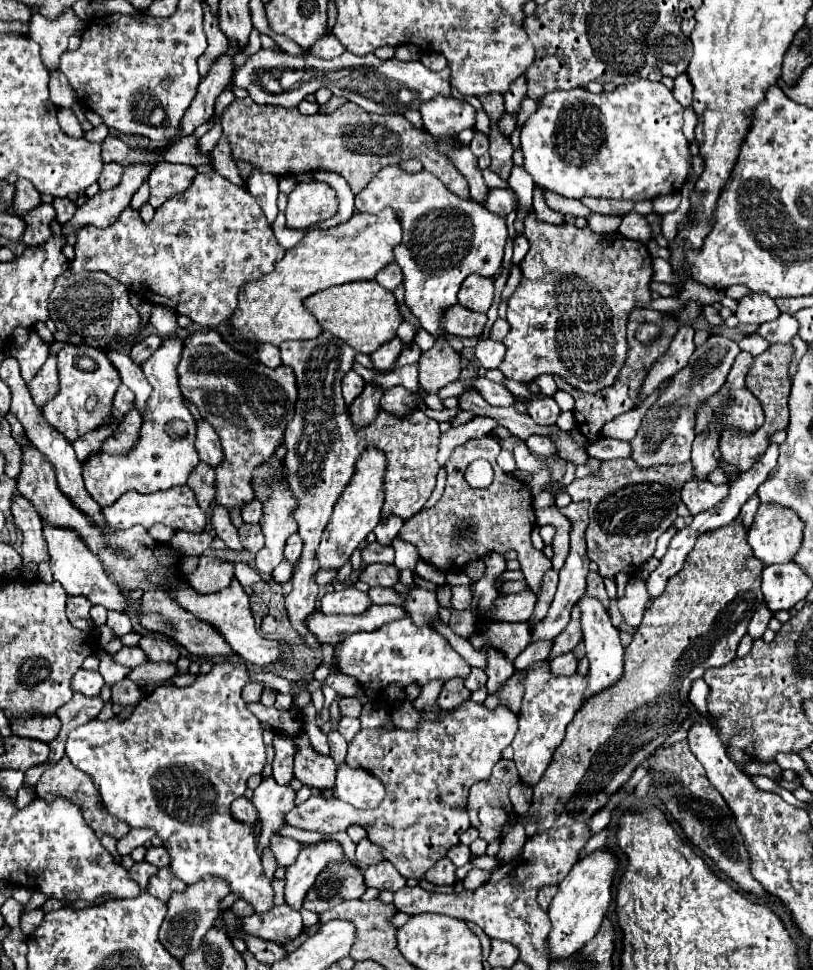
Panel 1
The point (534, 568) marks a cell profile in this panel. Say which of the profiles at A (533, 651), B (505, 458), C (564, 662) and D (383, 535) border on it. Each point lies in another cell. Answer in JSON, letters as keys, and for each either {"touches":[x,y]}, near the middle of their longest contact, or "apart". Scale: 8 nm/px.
{"A":"apart","B":{"touches":[500,466]},"C":"apart","D":{"touches":[400,527]}}

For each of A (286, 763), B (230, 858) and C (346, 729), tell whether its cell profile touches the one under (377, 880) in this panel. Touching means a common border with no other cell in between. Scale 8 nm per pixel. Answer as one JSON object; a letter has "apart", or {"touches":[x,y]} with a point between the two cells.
{"A":"apart","B":"apart","C":"apart"}

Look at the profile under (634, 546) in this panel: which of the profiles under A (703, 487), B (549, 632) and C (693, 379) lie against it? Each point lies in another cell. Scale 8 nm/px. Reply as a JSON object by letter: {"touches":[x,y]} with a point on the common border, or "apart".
{"A":{"touches":[682,487]},"B":{"touches":[586,527]},"C":{"touches":[656,466]}}

